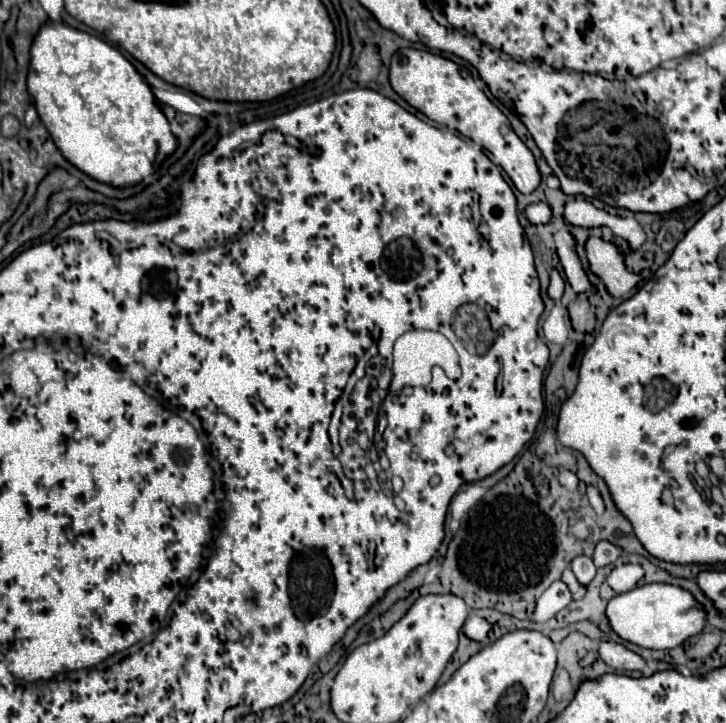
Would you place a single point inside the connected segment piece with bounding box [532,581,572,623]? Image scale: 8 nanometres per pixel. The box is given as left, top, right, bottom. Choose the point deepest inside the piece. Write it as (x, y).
(557, 596)

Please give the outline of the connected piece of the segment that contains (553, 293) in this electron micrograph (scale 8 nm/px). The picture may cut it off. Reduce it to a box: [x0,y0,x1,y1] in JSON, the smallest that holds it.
[548,269,564,301]

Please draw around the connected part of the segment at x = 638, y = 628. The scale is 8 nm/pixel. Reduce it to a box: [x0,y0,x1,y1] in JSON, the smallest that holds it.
[606,583,706,649]

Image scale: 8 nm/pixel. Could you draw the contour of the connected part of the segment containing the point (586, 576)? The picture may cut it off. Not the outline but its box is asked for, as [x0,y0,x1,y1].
[571,555,596,587]

